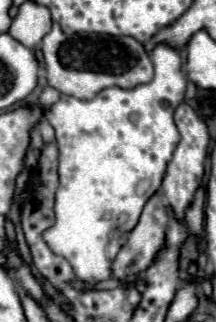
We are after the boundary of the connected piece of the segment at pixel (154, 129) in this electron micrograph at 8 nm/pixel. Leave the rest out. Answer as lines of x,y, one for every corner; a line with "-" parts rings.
158,44
152,50
154,78
132,90
104,88
90,100
80,100
74,96
62,96
56,104
46,110
46,120
56,130
58,150
60,150
60,184
56,190
56,222
42,234
44,242
58,256
64,256
76,274
76,280
96,284
112,276
112,260
116,258
124,238
134,230
140,220
144,204
160,190
166,166
172,152
180,140
178,128
174,124
174,110
184,100
186,74
182,70
180,52

